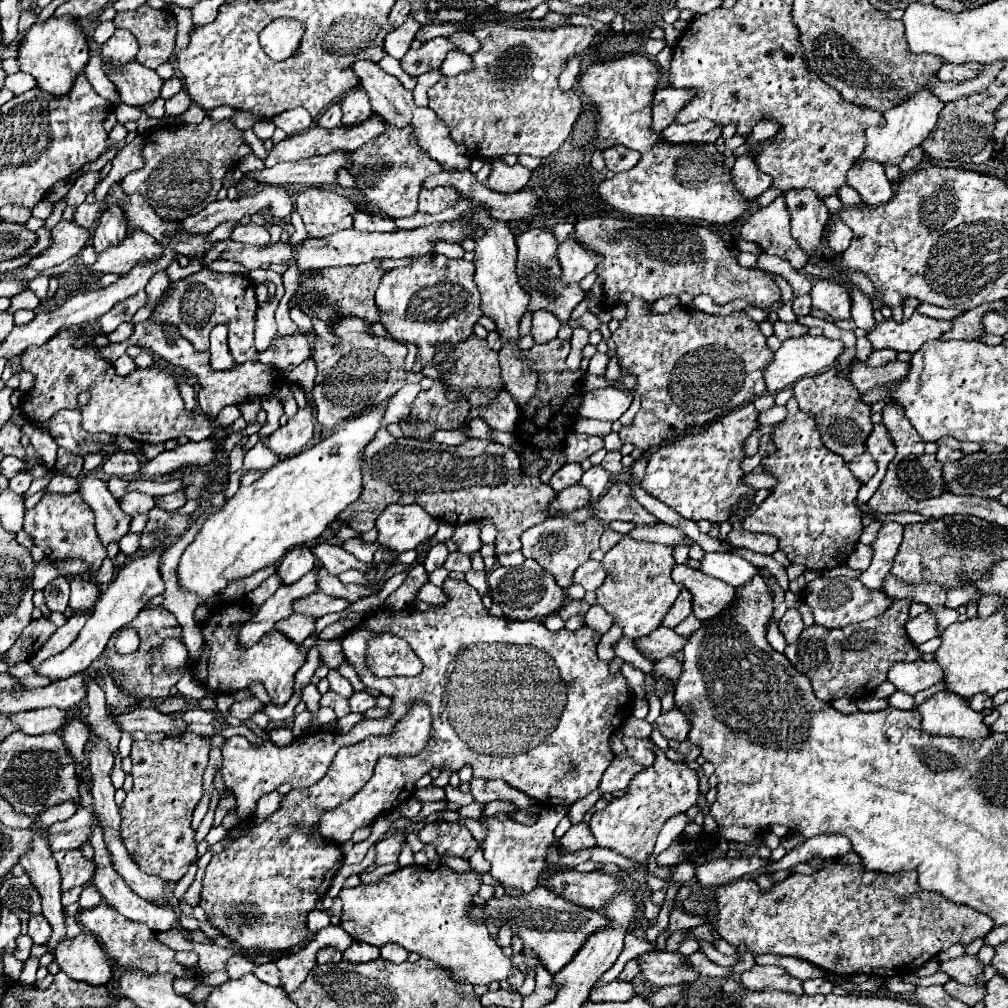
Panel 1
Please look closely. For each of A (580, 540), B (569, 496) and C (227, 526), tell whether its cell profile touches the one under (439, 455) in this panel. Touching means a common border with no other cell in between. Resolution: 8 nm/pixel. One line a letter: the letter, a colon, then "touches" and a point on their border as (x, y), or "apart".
A: touches (528, 528)
B: touches (550, 504)
C: touches (362, 474)

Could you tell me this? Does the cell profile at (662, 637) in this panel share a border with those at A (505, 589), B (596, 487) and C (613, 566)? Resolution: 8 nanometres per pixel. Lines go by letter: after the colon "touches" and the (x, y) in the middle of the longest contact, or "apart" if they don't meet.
A: apart
B: apart
C: touches (649, 633)

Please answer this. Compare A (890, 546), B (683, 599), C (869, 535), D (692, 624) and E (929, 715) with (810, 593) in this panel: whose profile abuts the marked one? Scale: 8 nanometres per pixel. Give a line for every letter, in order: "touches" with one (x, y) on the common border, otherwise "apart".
A: touches (867, 586)
B: apart
C: apart
D: apart
E: apart

